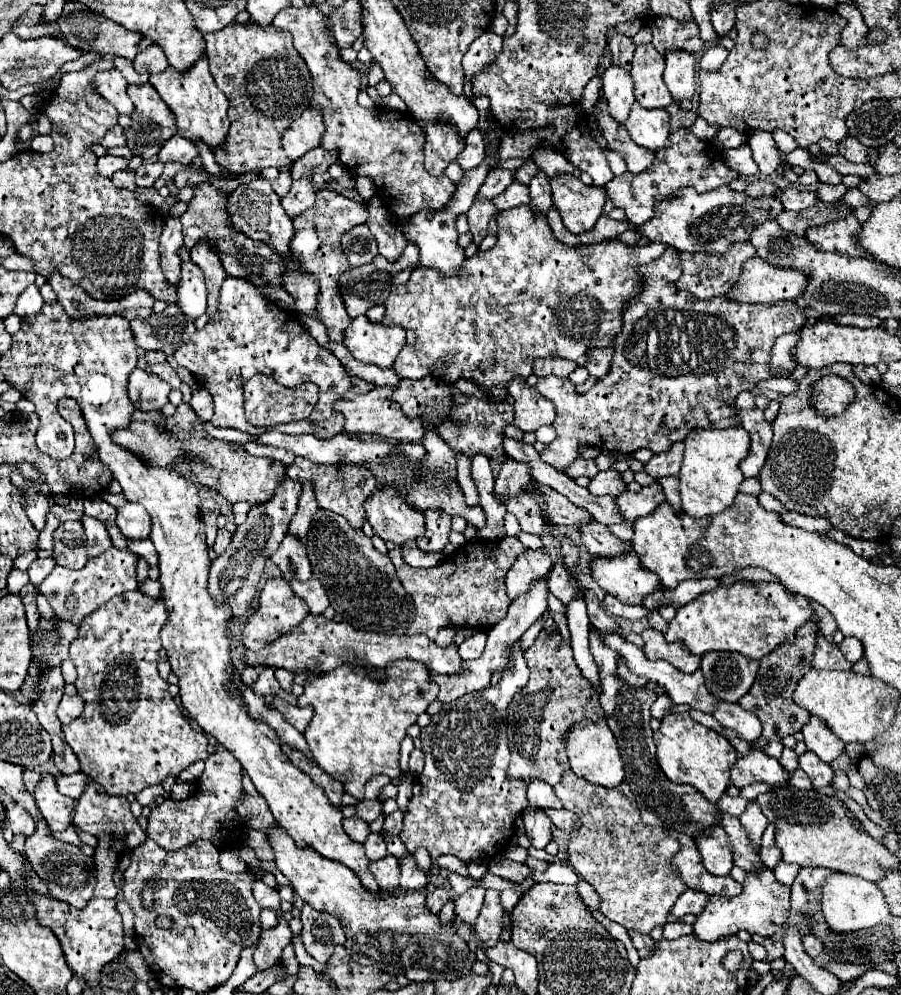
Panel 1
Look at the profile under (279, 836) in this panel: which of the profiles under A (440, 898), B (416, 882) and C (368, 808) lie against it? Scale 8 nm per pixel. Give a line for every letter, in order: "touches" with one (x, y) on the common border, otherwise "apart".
A: touches (428, 908)
B: touches (410, 891)
C: apart

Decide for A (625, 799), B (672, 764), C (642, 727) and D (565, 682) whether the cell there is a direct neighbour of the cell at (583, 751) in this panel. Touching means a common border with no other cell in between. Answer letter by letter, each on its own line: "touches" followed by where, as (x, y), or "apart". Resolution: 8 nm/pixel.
A: touches (594, 783)
B: apart
C: touches (617, 745)
D: touches (565, 733)

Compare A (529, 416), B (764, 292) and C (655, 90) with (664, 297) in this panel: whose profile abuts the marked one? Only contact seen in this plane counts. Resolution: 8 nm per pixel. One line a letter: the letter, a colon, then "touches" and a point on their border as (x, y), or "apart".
A: touches (550, 400)
B: touches (758, 303)
C: apart

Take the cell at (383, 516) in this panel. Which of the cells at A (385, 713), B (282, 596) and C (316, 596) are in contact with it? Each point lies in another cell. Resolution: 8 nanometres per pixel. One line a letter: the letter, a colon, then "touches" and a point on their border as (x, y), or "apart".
A: apart
B: apart
C: apart

